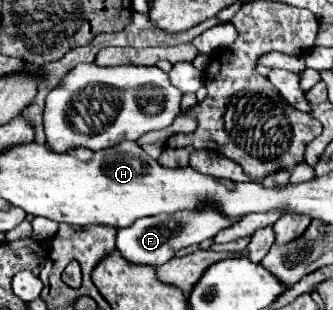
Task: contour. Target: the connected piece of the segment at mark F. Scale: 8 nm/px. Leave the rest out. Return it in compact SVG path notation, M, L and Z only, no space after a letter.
M179 211L175 215L155 215L147 219L139 219L129 227L117 229L117 251L129 263L137 265L163 265L167 263L179 249L189 247L193 243L201 243L209 237L215 237L219 229L223 229L231 219L223 219L223 215L215 215L215 211Z

